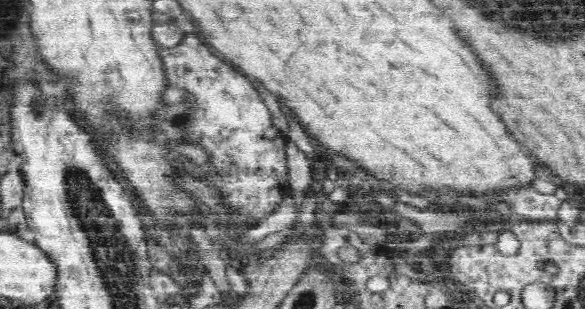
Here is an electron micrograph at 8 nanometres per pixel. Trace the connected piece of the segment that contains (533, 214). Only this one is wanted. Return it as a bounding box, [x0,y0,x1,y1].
[510,189,562,222]

